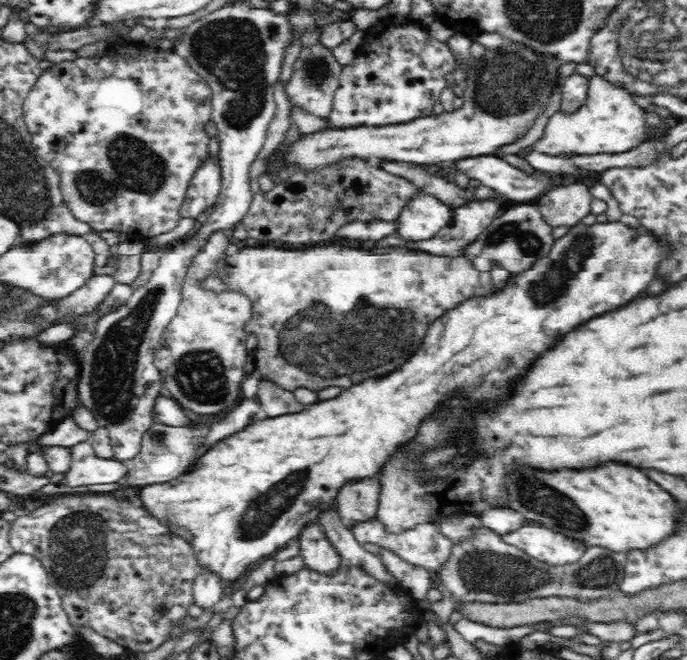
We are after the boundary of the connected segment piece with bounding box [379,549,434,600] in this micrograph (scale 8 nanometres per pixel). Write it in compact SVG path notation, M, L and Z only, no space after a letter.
M381 549L379 555L387 570L413 595L414 599L428 598L428 590L434 585L432 572L406 562L386 549Z

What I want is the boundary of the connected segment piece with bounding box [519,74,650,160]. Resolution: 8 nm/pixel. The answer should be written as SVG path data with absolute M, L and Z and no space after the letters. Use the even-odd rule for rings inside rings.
M596 74L590 78L587 96L588 103L580 106L577 111L560 108L550 116L542 138L520 152L519 158L524 160L530 148L549 156L621 154L650 139L649 131L644 126L644 113L641 112L638 95L631 94Z

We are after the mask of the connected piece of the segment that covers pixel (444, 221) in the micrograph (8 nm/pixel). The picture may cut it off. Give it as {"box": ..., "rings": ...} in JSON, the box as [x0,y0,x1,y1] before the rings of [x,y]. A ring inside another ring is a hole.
{"box":[397,190,450,240],"rings":[[[419,190],[401,208],[397,231],[406,240],[428,240],[449,224],[450,212],[439,198]]]}

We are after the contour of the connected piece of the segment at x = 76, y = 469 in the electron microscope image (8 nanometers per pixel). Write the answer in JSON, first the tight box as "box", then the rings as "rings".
{"box":[63,441,128,487],"rings":[[[88,441],[76,444],[71,449],[72,463],[64,473],[63,485],[77,487],[117,483],[128,472],[127,462],[98,458]]]}

